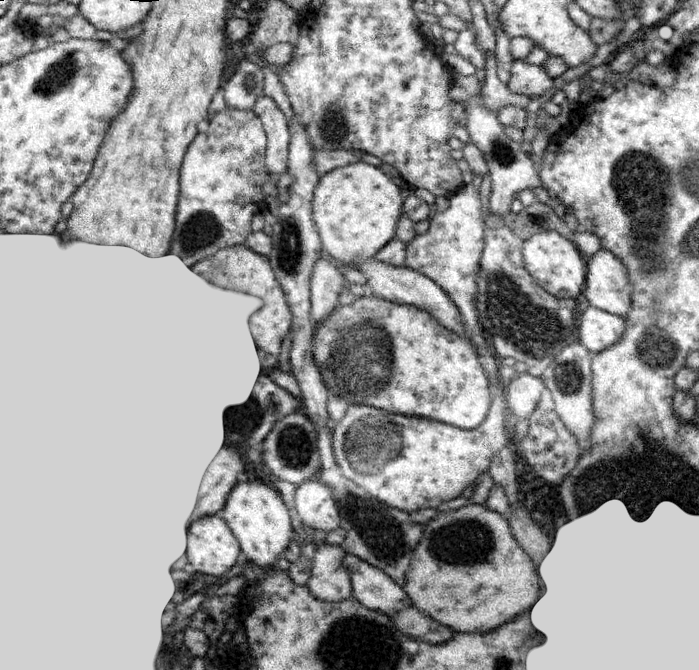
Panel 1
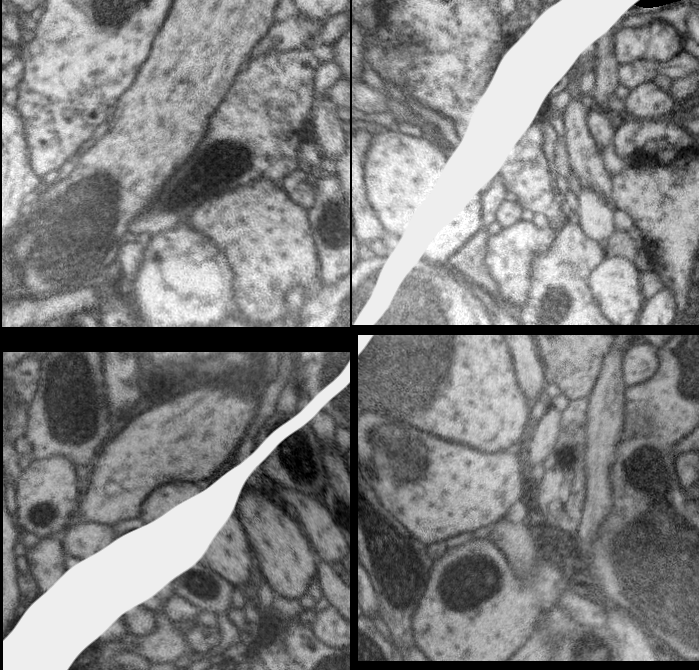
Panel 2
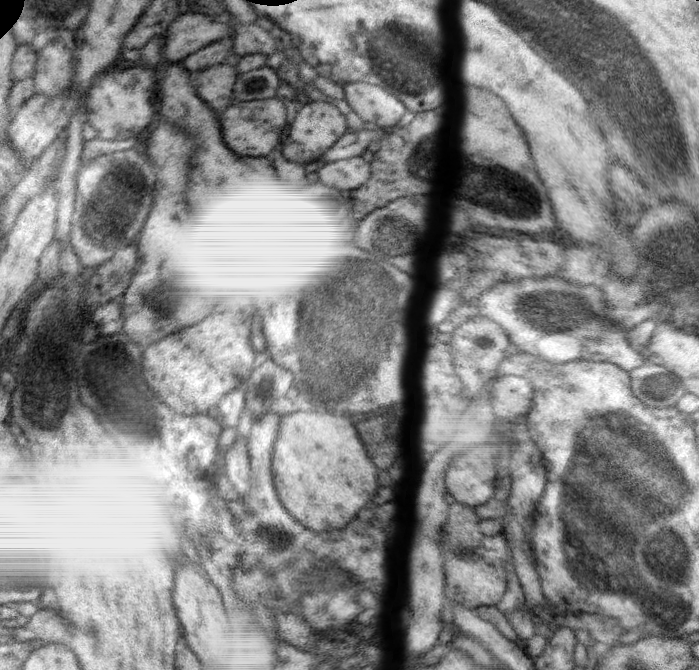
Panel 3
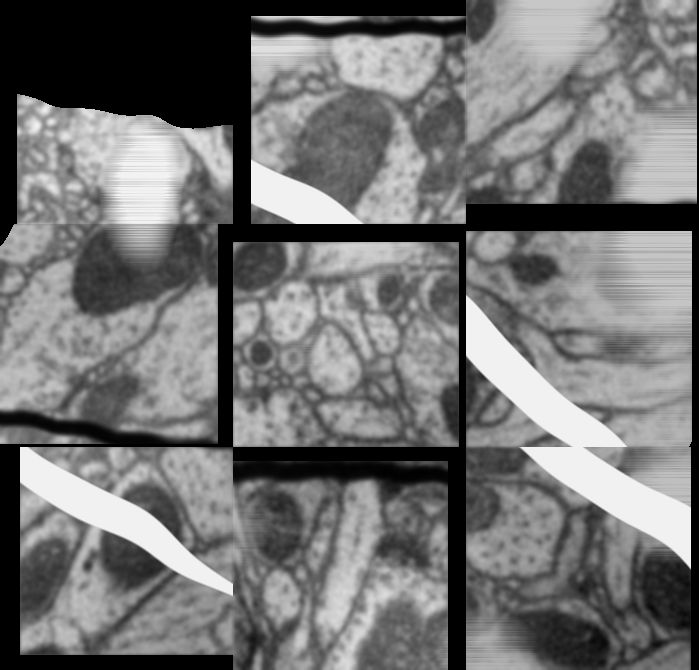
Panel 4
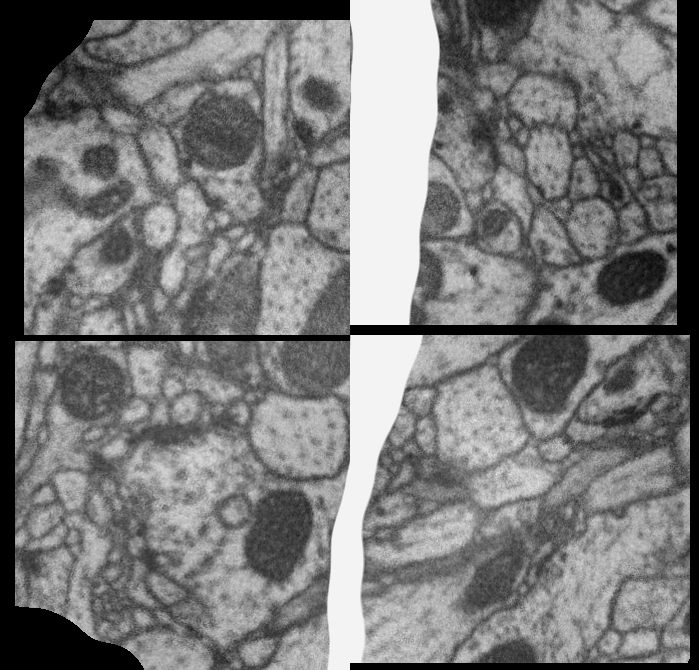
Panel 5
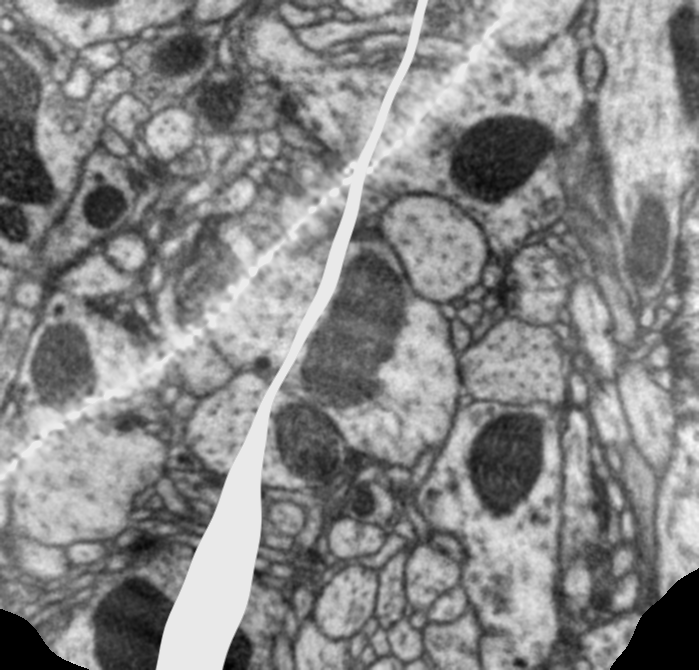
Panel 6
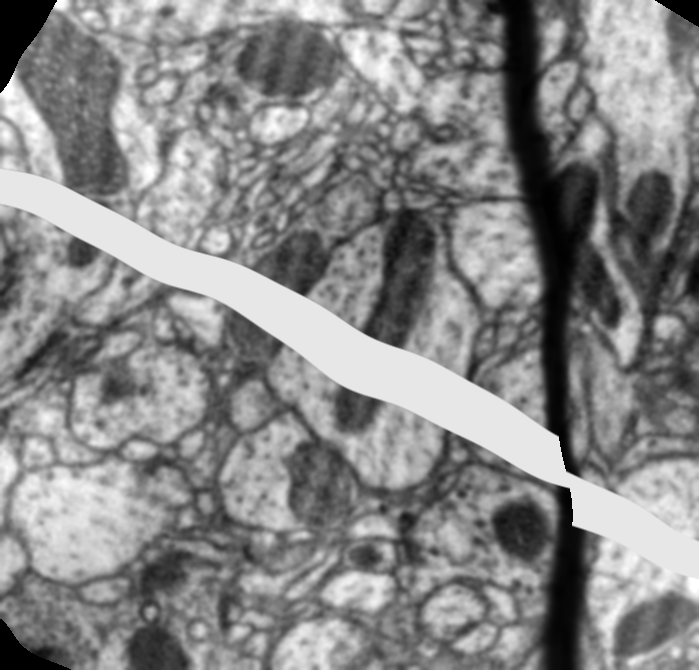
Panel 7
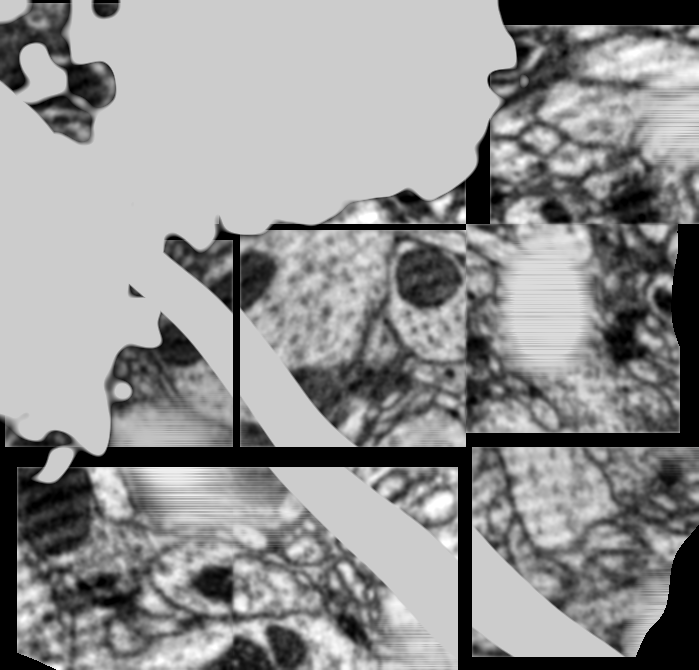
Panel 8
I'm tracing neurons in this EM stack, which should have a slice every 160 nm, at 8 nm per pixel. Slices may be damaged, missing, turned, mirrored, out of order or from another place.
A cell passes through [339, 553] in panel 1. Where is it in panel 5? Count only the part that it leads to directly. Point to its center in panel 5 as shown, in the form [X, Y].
[532, 99]

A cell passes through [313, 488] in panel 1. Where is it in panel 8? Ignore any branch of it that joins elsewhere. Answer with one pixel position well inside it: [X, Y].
[534, 223]

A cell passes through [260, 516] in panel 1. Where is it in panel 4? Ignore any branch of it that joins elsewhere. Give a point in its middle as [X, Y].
[332, 365]

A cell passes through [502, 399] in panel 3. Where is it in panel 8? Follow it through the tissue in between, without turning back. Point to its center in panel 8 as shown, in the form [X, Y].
[244, 533]

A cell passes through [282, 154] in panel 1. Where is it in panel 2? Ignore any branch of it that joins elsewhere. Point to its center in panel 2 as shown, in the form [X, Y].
[326, 126]

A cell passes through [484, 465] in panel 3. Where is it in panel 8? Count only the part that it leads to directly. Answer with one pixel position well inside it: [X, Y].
[107, 481]

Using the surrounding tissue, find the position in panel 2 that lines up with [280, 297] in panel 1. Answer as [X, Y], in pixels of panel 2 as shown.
[315, 241]

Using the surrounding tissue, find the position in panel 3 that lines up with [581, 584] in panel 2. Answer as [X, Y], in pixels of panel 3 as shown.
[575, 211]

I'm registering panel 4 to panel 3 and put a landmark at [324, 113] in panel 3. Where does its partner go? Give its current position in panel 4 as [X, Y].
[327, 368]

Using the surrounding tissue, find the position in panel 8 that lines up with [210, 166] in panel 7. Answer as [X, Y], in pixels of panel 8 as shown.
[195, 557]

